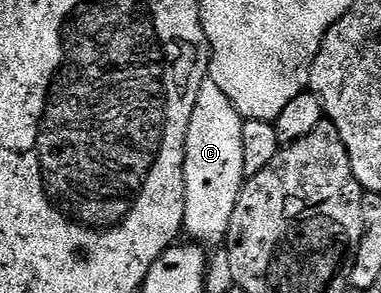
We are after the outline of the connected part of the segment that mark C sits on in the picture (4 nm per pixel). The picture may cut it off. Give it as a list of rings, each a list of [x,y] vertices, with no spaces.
[[[210,78],[197,93],[189,133],[185,137],[185,221],[183,230],[199,245],[222,244],[227,237],[229,220],[245,182],[245,160],[241,129],[244,118],[229,97]]]

